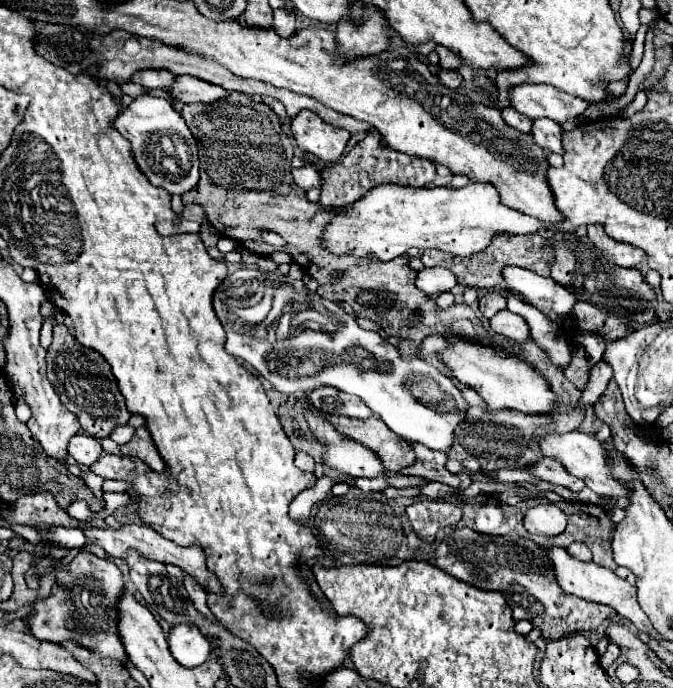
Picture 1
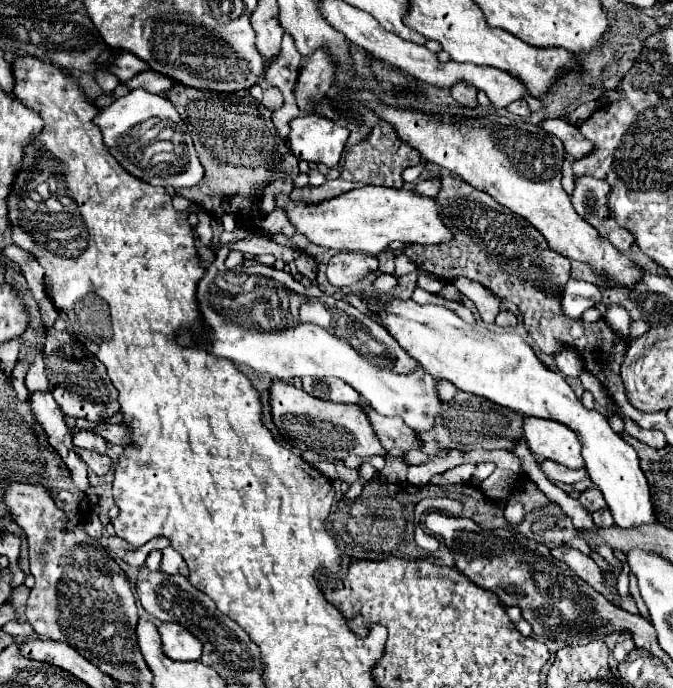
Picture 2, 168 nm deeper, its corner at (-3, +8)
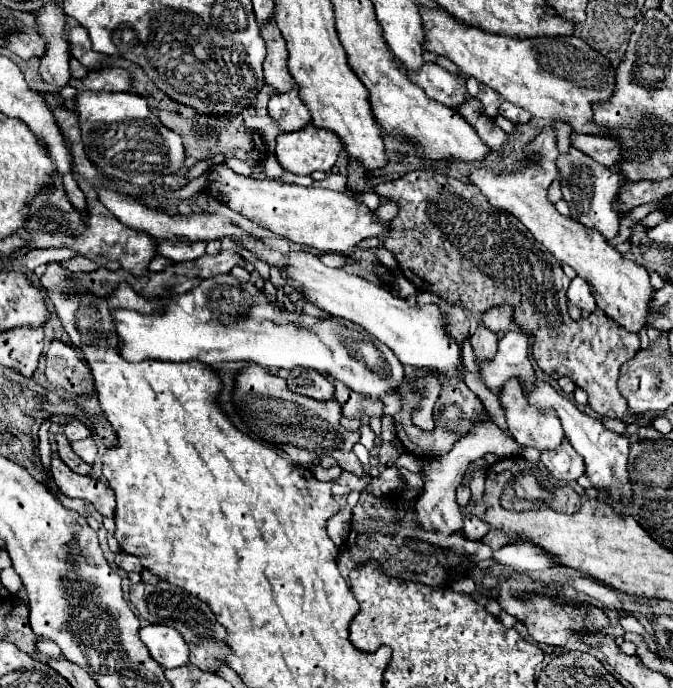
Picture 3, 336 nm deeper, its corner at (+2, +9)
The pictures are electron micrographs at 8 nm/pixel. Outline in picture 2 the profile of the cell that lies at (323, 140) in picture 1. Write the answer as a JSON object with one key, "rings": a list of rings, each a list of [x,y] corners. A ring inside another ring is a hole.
{"rings":[[[312,112],[290,122],[288,144],[298,160],[336,168],[348,134],[348,128]]]}

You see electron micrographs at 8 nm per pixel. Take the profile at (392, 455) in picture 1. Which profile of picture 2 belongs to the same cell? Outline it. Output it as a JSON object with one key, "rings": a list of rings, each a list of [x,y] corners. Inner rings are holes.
{"rings":[[[274,380],[268,392],[270,392],[272,422],[280,432],[280,436],[294,448],[314,450],[318,454],[328,454],[332,450],[348,450],[360,458],[384,454],[380,440],[372,432],[368,416],[360,410],[358,404],[324,402],[320,398],[312,398],[302,388],[296,388],[282,380]]]}

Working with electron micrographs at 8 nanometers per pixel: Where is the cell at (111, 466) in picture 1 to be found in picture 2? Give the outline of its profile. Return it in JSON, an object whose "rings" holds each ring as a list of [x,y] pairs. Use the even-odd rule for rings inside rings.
{"rings":[[[74,448],[74,450],[86,462],[86,466],[98,476],[104,476],[106,472],[112,470],[112,460],[106,454],[92,454],[90,450],[82,450],[82,448]]]}

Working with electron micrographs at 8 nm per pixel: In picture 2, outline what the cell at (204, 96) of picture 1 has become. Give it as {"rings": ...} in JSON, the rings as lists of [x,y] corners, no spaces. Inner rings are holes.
{"rings":[[[144,70],[144,72],[136,74],[134,78],[130,78],[128,82],[124,82],[124,86],[128,90],[144,88],[144,90],[148,90],[152,94],[164,94],[166,90],[170,90],[172,86],[176,86],[176,82],[170,80],[170,78],[166,78],[166,76],[162,76],[162,74],[158,74],[158,72],[154,72],[154,70]]]}

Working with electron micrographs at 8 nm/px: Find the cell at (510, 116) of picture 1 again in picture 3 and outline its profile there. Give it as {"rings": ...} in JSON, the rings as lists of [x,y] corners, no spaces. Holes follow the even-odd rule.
{"rings":[[[503,101],[499,107],[499,115],[503,115],[505,119],[513,121],[513,123],[527,123],[531,119],[531,113],[527,113],[523,107],[511,105],[509,101]]]}

